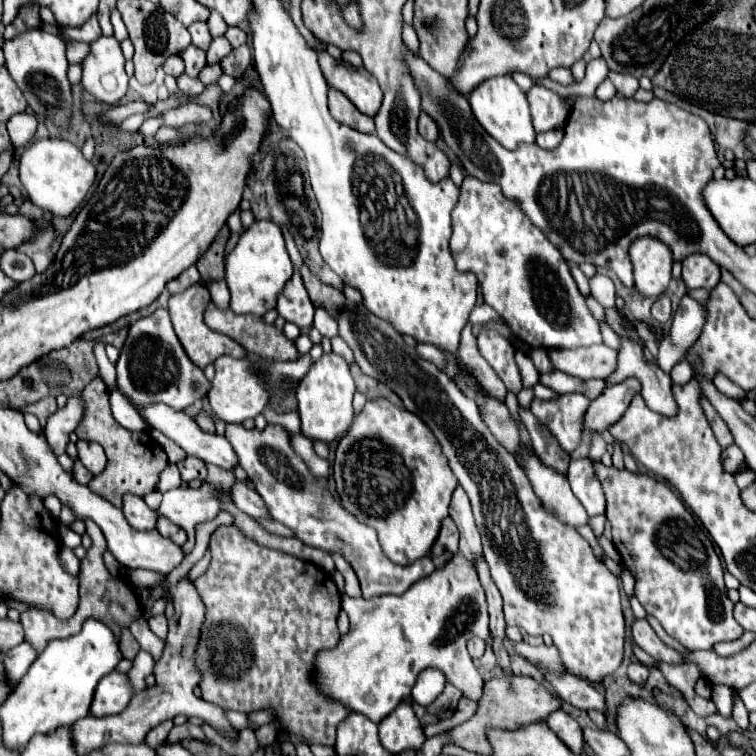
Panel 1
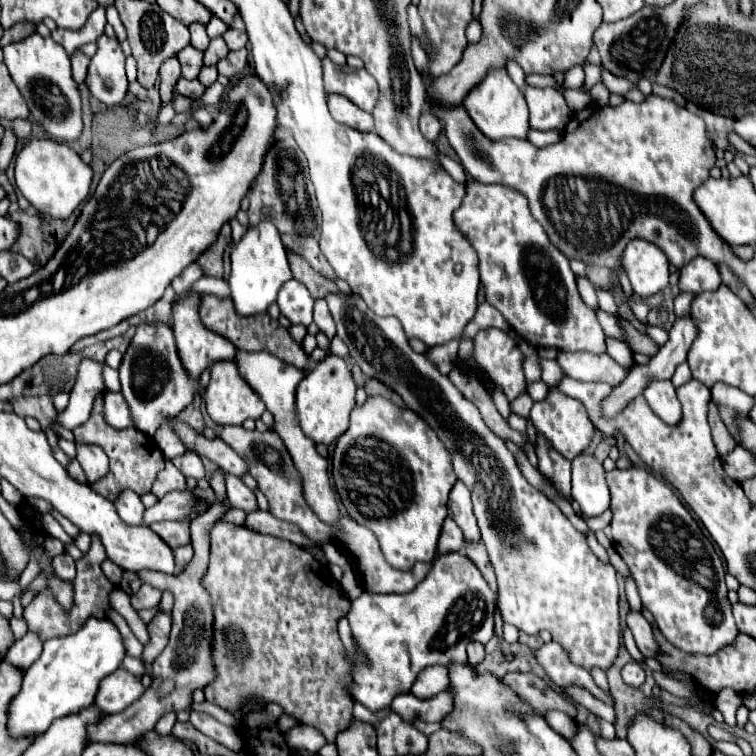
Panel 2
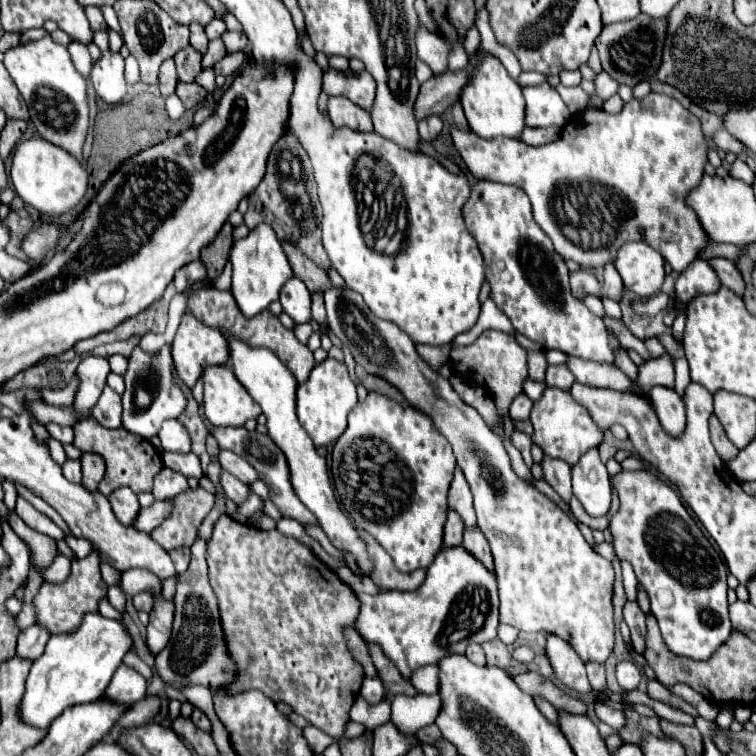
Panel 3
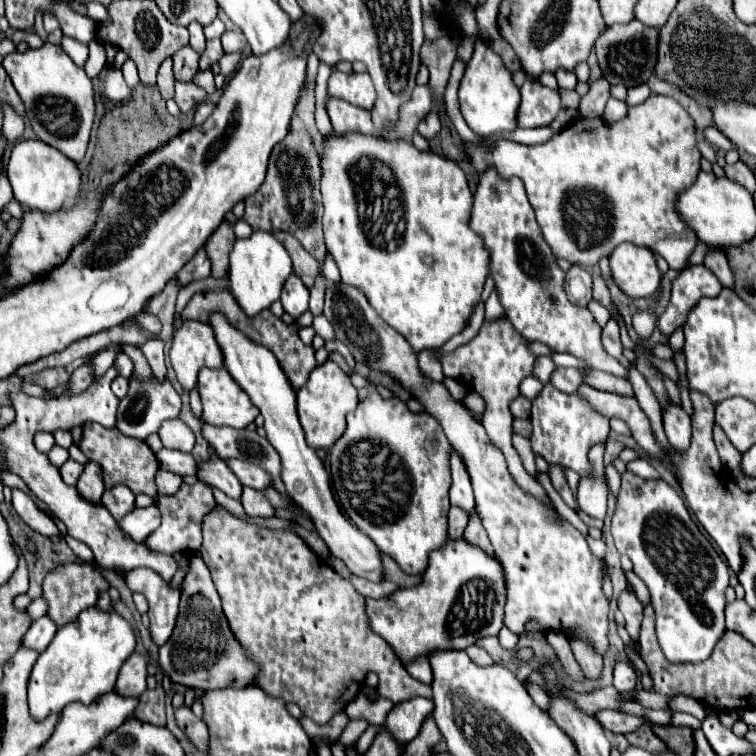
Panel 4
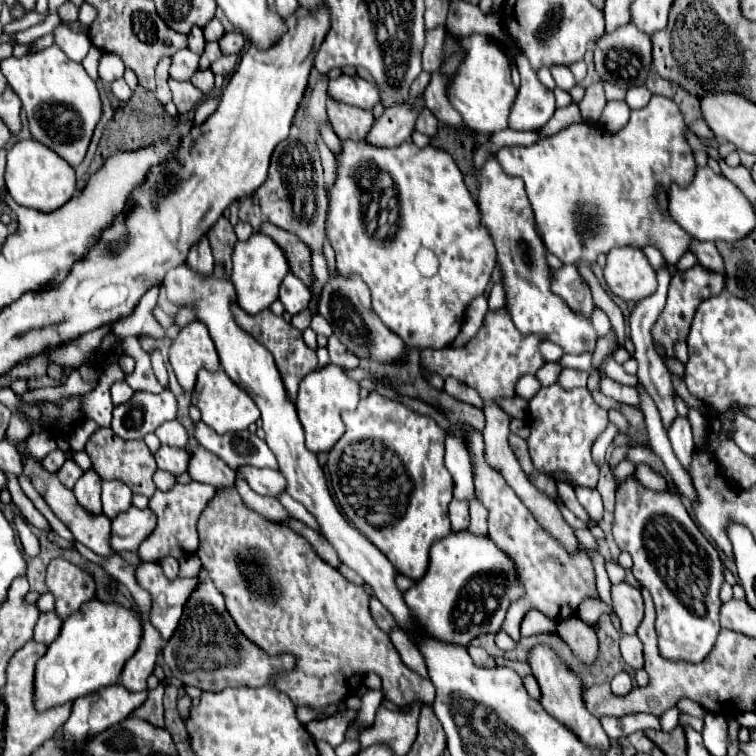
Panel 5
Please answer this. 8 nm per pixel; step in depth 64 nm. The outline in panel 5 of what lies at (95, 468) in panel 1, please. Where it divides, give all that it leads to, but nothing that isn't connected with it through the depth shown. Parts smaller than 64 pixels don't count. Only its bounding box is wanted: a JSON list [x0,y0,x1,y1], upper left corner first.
[74,468,102,514]

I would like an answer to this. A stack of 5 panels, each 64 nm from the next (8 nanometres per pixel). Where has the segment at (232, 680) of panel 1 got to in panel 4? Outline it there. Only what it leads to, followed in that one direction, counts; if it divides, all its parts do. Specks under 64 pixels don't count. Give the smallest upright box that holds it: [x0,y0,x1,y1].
[200,506,432,726]

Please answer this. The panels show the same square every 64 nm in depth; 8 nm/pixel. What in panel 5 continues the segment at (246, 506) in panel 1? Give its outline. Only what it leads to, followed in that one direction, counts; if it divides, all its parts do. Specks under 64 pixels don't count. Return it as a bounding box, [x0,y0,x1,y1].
[188,448,236,488]

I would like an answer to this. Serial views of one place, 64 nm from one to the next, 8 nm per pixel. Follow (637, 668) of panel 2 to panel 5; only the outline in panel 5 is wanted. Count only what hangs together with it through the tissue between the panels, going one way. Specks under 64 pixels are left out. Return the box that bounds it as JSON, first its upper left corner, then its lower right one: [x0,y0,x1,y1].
[610,670,632,694]

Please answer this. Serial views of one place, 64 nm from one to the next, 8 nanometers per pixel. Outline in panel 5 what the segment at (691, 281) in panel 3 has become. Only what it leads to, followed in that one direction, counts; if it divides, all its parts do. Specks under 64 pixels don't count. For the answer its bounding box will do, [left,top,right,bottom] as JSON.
[652,264,724,356]

